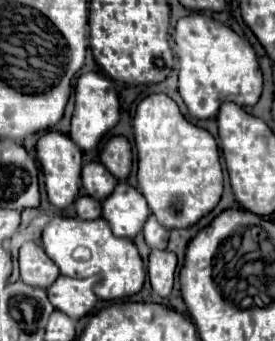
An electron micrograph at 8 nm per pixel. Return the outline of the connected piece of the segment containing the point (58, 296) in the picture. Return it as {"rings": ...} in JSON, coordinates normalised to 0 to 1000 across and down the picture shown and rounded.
{"rings":[[[215,806],[207,824],[171,848],[171,859],[178,859],[178,877],[200,906],[229,912],[236,924],[251,924],[258,935],[280,941],[280,935],[309,930],[353,883],[353,871],[338,859],[345,830],[353,830],[345,812],[265,818],[265,812]]]}

